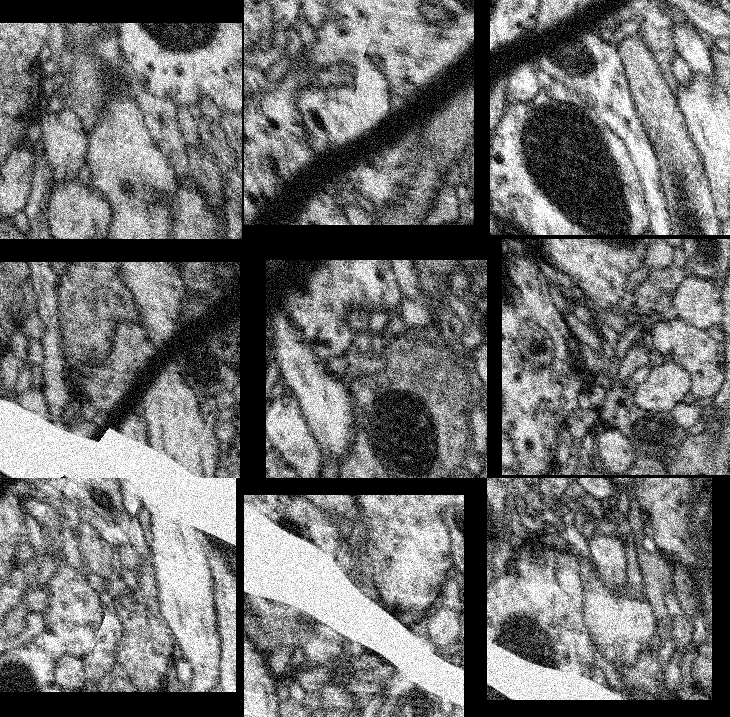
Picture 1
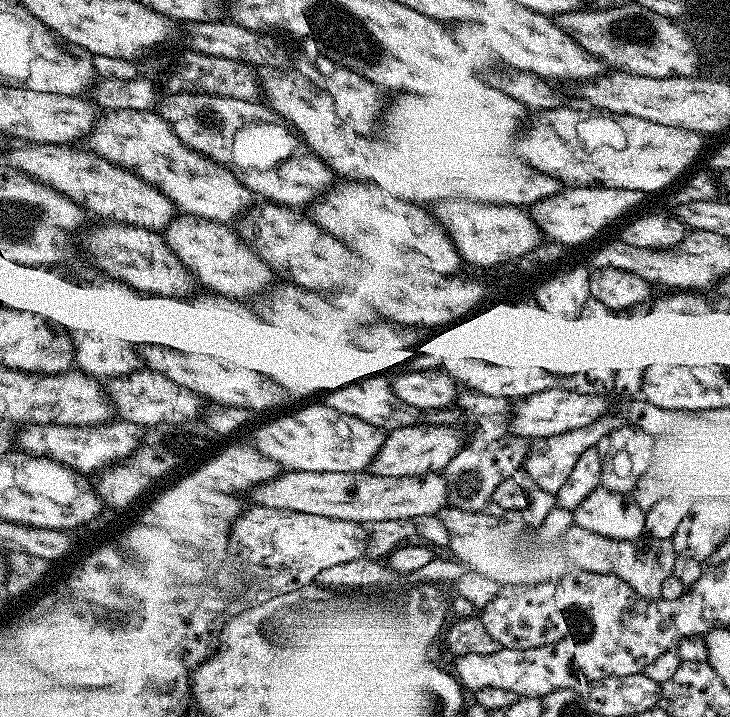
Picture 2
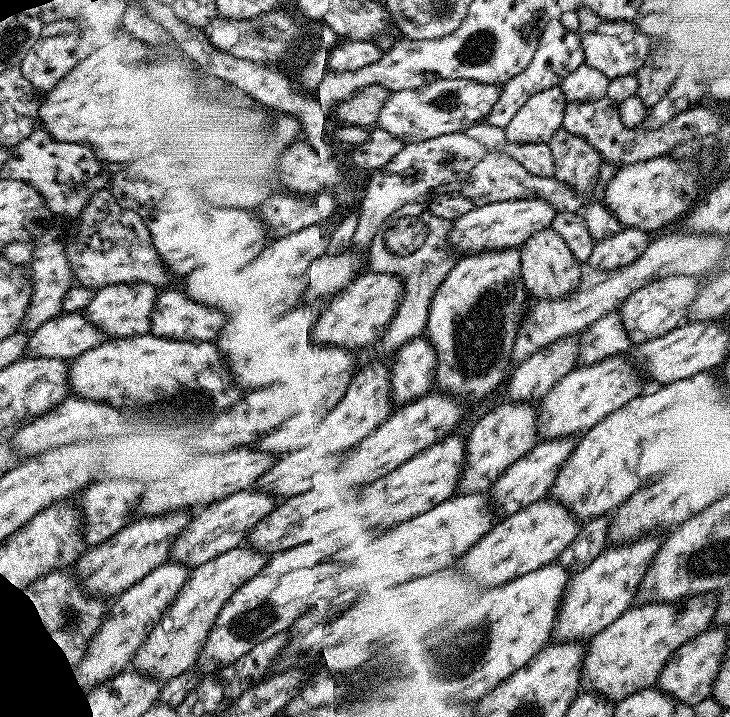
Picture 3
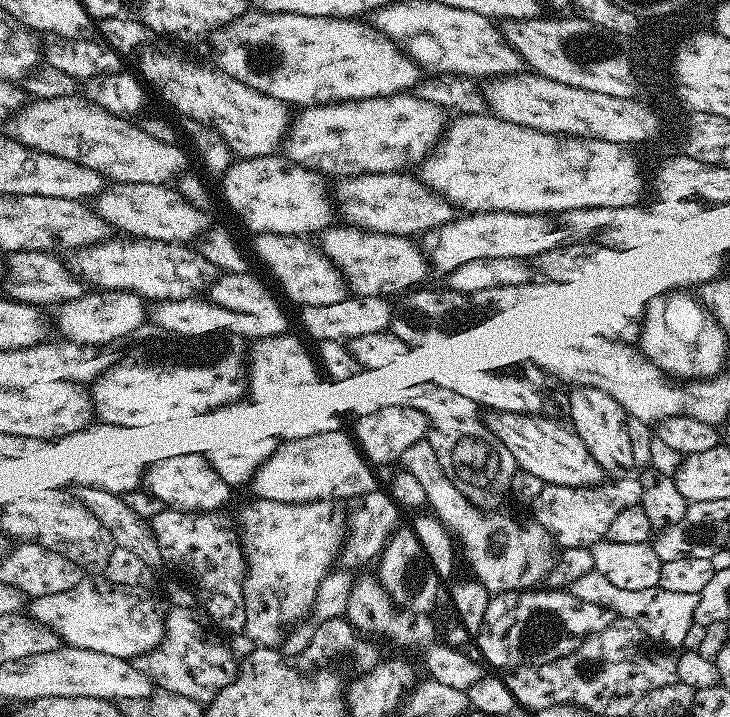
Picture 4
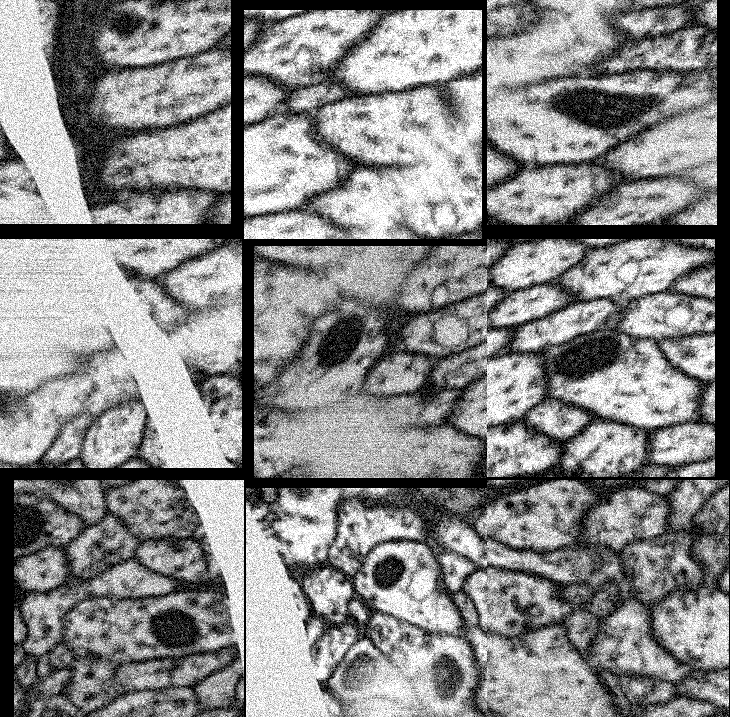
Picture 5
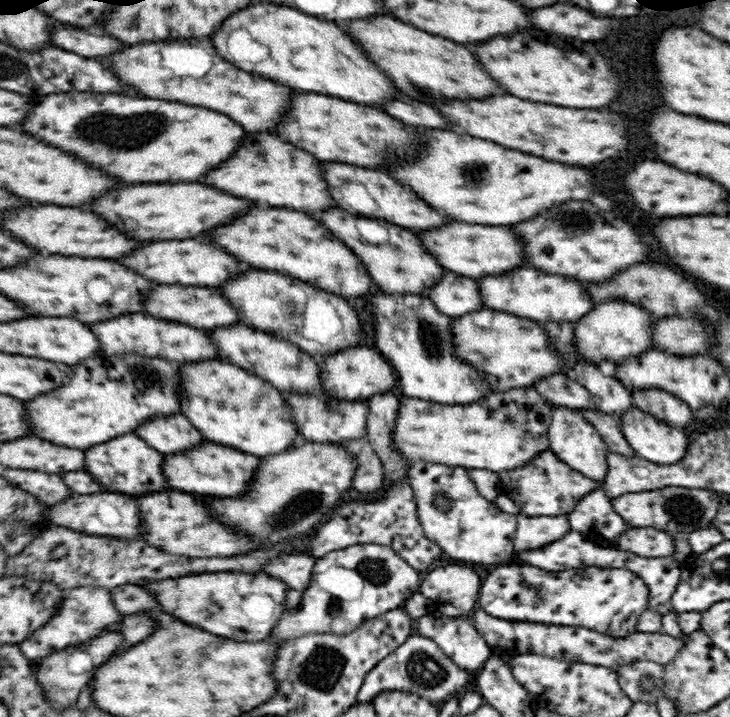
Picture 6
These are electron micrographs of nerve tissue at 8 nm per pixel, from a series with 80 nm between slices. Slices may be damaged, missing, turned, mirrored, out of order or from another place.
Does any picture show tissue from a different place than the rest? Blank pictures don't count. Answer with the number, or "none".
1

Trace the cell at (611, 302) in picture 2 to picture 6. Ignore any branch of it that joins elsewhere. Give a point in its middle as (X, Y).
(659, 404)

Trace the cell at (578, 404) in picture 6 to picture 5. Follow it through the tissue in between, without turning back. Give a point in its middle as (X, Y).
(111, 394)

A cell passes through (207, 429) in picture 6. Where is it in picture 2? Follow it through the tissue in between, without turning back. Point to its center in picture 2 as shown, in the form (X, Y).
(298, 437)

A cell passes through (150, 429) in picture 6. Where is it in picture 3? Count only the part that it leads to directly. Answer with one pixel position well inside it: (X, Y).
(178, 316)

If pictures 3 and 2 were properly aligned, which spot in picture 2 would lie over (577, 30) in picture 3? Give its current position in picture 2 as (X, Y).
(674, 578)

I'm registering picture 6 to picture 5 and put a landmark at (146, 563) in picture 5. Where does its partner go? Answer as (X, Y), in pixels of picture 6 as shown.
(562, 540)

